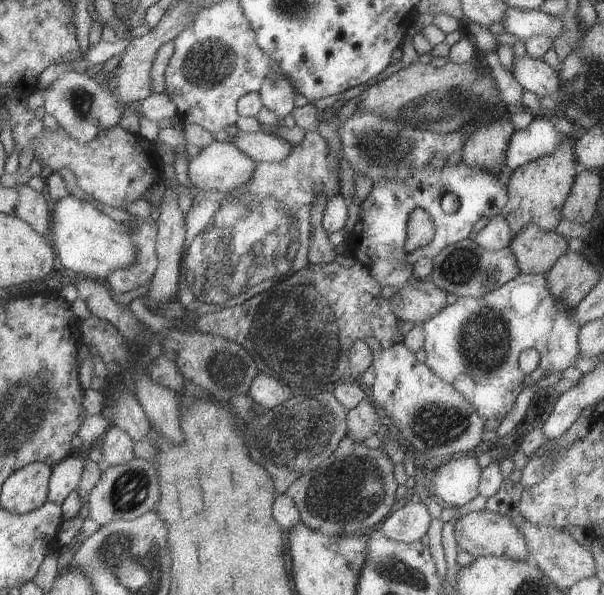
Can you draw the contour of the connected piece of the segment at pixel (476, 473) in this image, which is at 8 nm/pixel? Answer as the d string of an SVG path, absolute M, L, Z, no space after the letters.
M452 457L427 478L426 489L443 505L461 508L478 496L482 469L476 457Z

